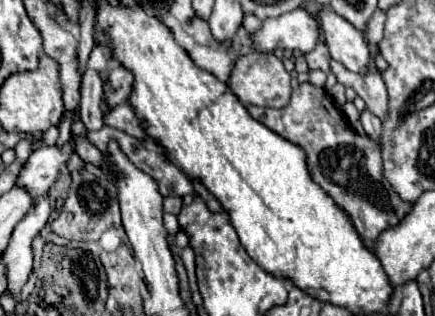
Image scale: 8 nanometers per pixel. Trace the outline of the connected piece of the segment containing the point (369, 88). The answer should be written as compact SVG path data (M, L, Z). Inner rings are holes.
M331 59L331 73L337 77L337 81L345 87L353 87L355 93L367 103L367 109L377 115L377 117L385 117L385 109L387 109L387 89L385 83L381 79L381 73L377 71L377 67L369 67L367 73L353 73L349 69L345 69L339 61Z

